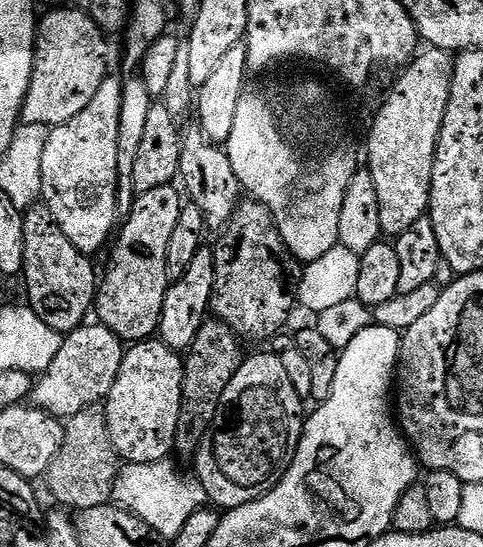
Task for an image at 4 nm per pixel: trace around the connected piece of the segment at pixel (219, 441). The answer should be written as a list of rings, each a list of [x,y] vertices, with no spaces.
[[[265,352],[265,354],[256,354],[253,358],[245,357],[243,361],[241,361],[240,366],[236,369],[234,376],[230,380],[230,384],[226,384],[226,392],[222,392],[222,400],[220,401],[216,418],[212,421],[211,431],[202,440],[200,451],[198,451],[194,459],[194,465],[196,465],[195,477],[203,485],[207,501],[211,503],[213,507],[219,508],[224,512],[237,510],[239,506],[245,506],[254,501],[254,499],[261,498],[264,494],[269,494],[269,492],[284,479],[284,473],[290,468],[290,464],[296,455],[300,438],[304,435],[304,423],[306,421],[306,410],[304,414],[304,406],[305,403],[300,399],[293,385],[290,384],[289,374],[282,368],[282,360],[278,355]]]

